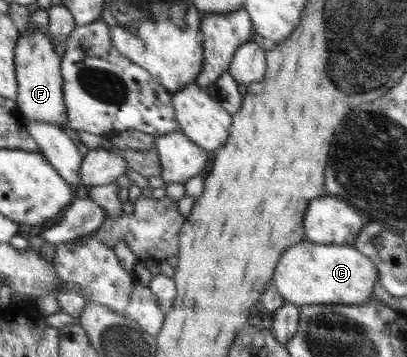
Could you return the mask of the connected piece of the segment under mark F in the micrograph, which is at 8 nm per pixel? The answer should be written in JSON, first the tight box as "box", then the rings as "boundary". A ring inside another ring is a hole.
{"box":[16,23,68,126],"boundary":[[[32,23],[29,31],[24,33],[18,39],[16,46],[16,79],[20,82],[20,94],[16,97],[16,104],[20,113],[26,119],[36,119],[37,121],[44,121],[55,126],[68,125],[68,115],[66,114],[66,103],[64,102],[64,91],[61,91],[61,85],[64,85],[64,79],[61,79],[59,73],[59,63],[62,63],[61,57],[55,55],[53,51],[53,43],[45,37],[45,33],[41,33],[39,28]]]}

